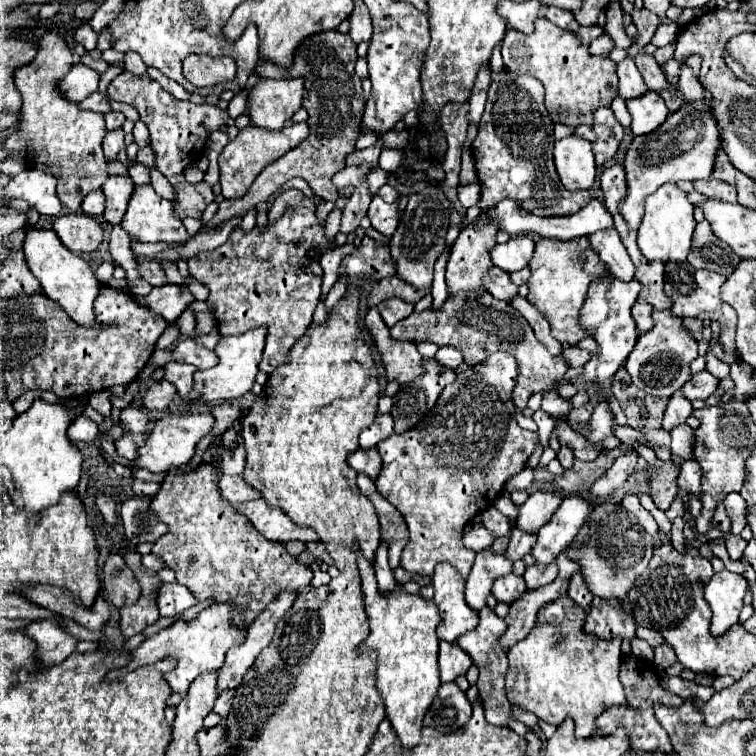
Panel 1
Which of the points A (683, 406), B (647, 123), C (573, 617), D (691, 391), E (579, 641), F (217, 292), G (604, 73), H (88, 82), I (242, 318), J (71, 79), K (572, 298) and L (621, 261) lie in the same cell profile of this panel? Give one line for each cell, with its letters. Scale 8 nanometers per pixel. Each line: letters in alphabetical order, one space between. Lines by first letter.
A
B
C E
D
F I
G
H J
K
L

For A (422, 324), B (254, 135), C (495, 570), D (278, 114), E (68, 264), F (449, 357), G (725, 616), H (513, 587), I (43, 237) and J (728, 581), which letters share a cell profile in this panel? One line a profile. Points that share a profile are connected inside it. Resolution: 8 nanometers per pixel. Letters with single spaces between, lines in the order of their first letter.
A
B
C
D
E I
F
G J
H

